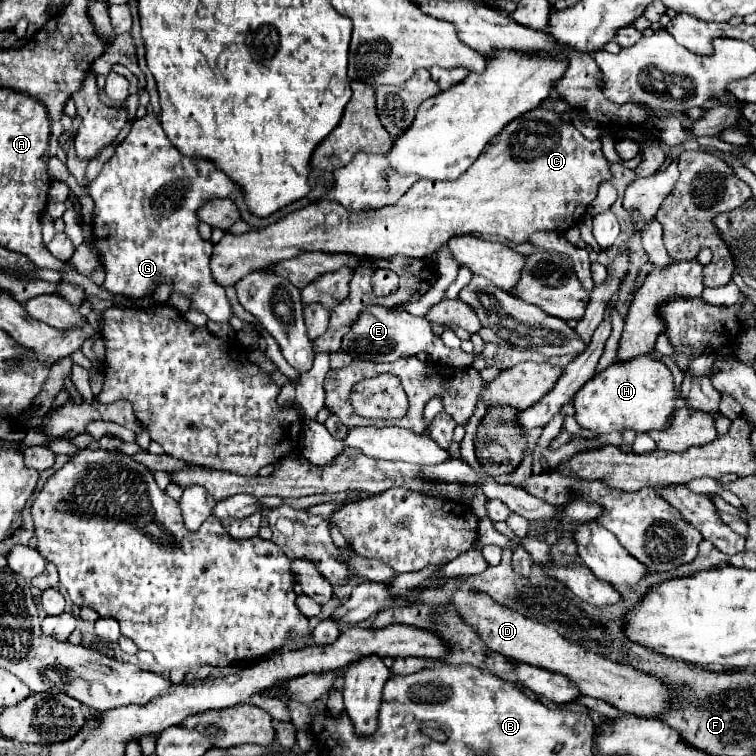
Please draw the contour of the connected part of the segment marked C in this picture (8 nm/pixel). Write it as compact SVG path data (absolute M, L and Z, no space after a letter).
M531 109L527 111L527 115L521 115L519 119L513 119L511 123L507 123L501 133L497 133L485 147L485 151L475 159L475 163L457 179L457 181L417 181L395 205L391 207L383 207L379 211L345 211L343 207L339 207L339 203L331 203L331 201L319 201L319 203L313 203L313 205L307 205L305 209L301 211L293 211L289 215L285 215L283 219L279 219L277 223L273 225L267 225L263 229L255 229L255 231L249 231L249 233L243 233L243 235L235 235L235 233L225 233L223 239L213 245L213 255L211 255L211 273L213 273L213 279L223 285L223 287L231 287L235 285L239 279L243 279L245 275L253 273L253 271L259 271L267 265L273 265L277 263L279 259L283 259L285 255L281 255L281 247L299 247L301 251L327 251L327 253L353 253L353 255L361 255L361 257L375 257L375 259L389 259L391 255L405 255L405 257L419 257L423 259L425 255L429 253L435 253L451 235L465 235L465 233L481 233L481 235L495 235L495 237L501 237L501 239L507 239L507 241L513 241L513 243L529 243L529 237L537 231L557 231L561 235L567 233L567 229L573 225L573 219L581 219L583 213L585 213L585 207L587 203L591 203L595 197L597 197L597 189L599 189L599 183L603 179L609 179L609 163L601 151L601 143L599 141L589 141L585 139L571 123L565 123L561 121L559 113L553 113L553 111L545 111L545 109Z

